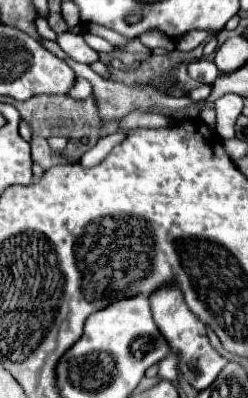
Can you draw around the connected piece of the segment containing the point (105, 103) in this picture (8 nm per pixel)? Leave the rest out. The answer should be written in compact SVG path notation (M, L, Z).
M41 37L40 43L56 56L70 63L70 67L74 69L76 75L86 77L86 79L92 83L92 89L94 89L96 97L100 99L100 115L102 115L104 123L106 123L106 121L114 121L114 119L122 119L122 117L126 117L130 111L146 111L146 107L150 107L150 105L160 105L160 107L168 113L168 117L172 117L176 111L182 111L184 107L188 107L188 105L194 103L194 101L188 99L188 97L166 97L166 95L158 93L156 89L152 89L151 85L130 86L124 85L124 83L116 83L116 81L106 81L106 79L102 79L100 75L96 75L88 65L80 65L80 63L76 63L76 61L72 60L56 42Z

